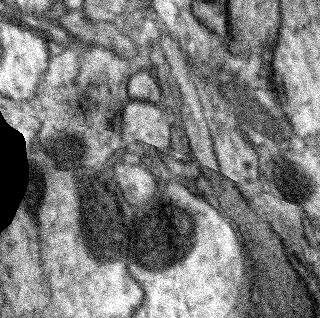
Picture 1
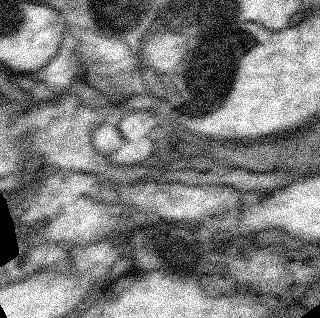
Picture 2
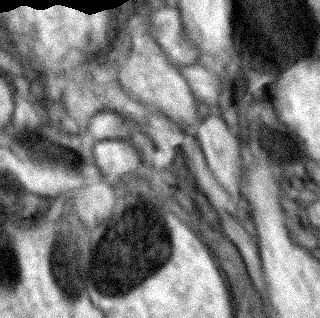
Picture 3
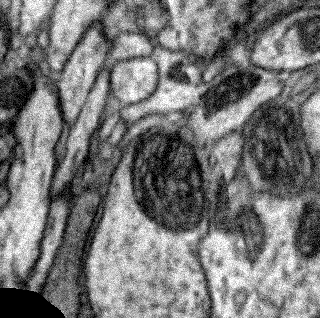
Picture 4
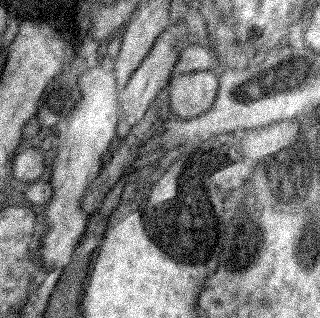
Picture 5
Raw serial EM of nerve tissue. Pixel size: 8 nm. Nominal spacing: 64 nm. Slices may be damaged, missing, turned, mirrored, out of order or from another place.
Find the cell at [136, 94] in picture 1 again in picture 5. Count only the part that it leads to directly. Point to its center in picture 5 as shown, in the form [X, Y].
[193, 58]

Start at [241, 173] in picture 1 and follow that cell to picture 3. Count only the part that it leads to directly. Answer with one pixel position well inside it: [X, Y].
[222, 152]

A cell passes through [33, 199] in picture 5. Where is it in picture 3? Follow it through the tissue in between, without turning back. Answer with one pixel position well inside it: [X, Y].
[303, 237]

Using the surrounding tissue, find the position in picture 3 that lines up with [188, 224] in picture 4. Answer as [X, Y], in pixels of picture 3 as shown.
[107, 291]

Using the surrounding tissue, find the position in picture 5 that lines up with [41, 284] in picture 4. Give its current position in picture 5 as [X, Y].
[41, 311]

